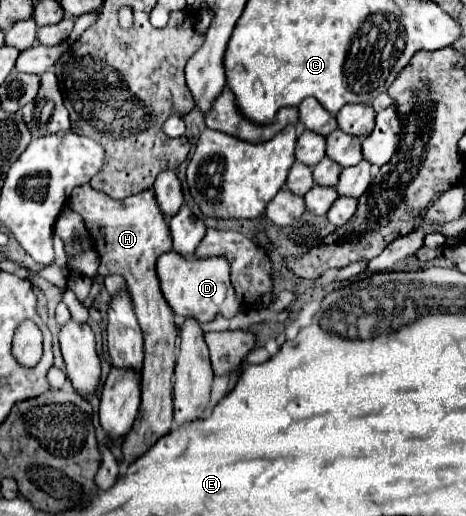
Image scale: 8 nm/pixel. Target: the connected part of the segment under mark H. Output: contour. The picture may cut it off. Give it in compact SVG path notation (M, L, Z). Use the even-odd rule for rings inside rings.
M89 184L77 186L71 194L71 204L77 214L85 218L93 248L101 256L99 276L119 274L129 282L135 314L145 338L145 368L141 372L141 408L139 416L125 436L121 450L133 460L145 454L159 438L173 428L173 366L175 366L175 316L169 312L169 304L161 296L155 262L161 254L171 250L171 236L167 220L161 216L151 190L139 192L125 200L113 200L105 192L91 188Z

